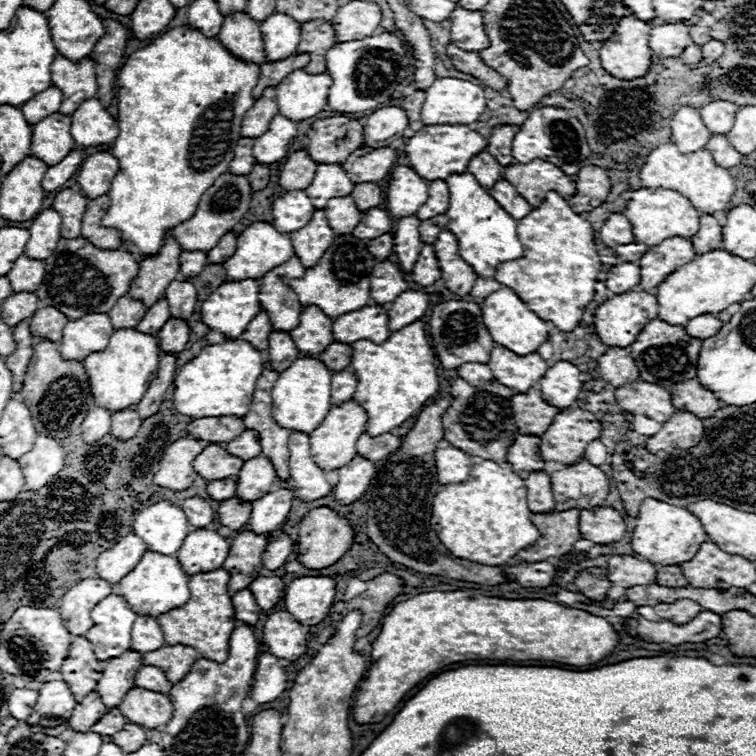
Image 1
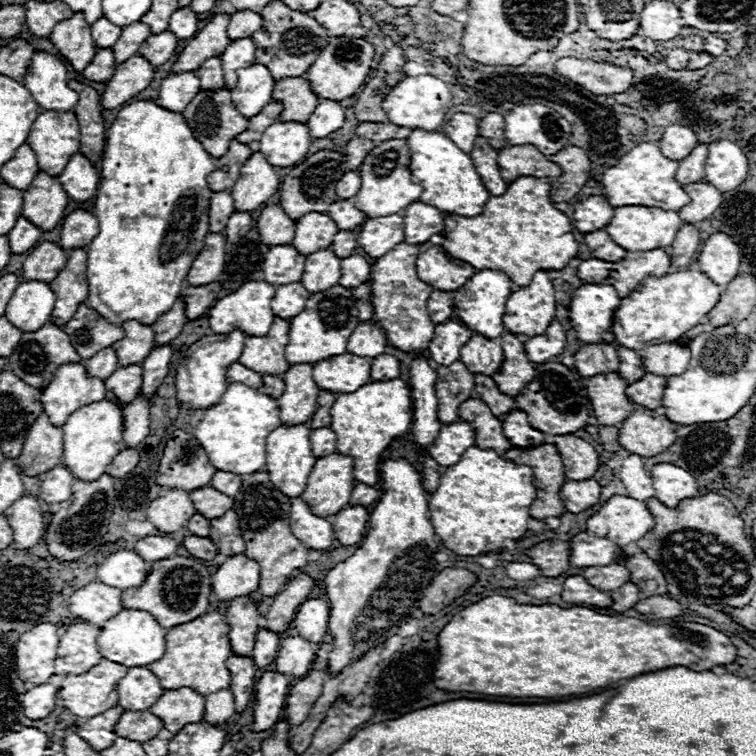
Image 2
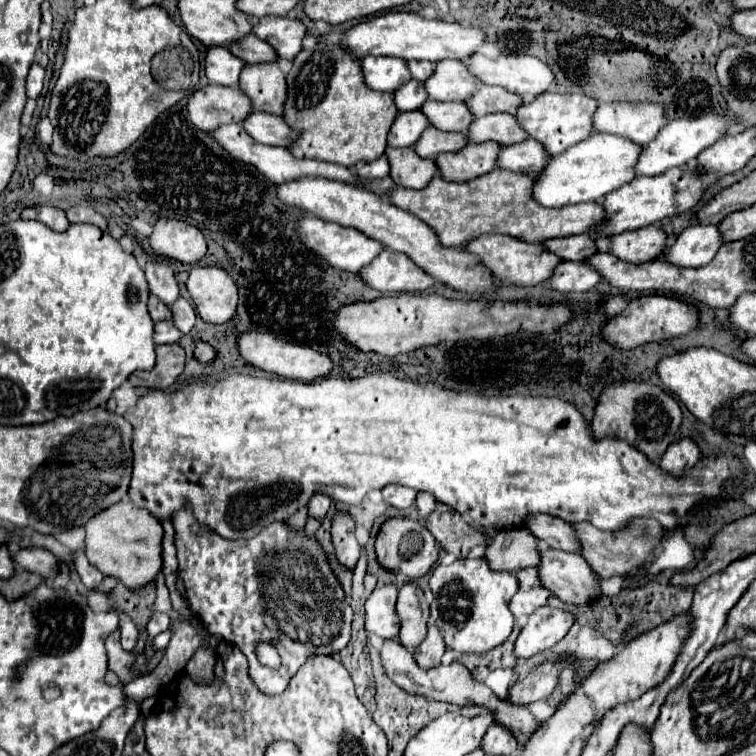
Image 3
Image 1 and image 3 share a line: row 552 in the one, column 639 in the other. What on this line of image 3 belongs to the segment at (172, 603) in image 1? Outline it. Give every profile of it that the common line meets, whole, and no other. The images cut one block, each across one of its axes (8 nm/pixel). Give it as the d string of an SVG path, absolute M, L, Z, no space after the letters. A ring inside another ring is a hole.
M594 132L590 138L578 142L574 148L554 156L538 182L534 184L534 198L548 208L560 208L566 204L580 202L600 202L604 196L622 184L628 184L636 178L634 166L642 154L642 146L630 142L630 138Z

